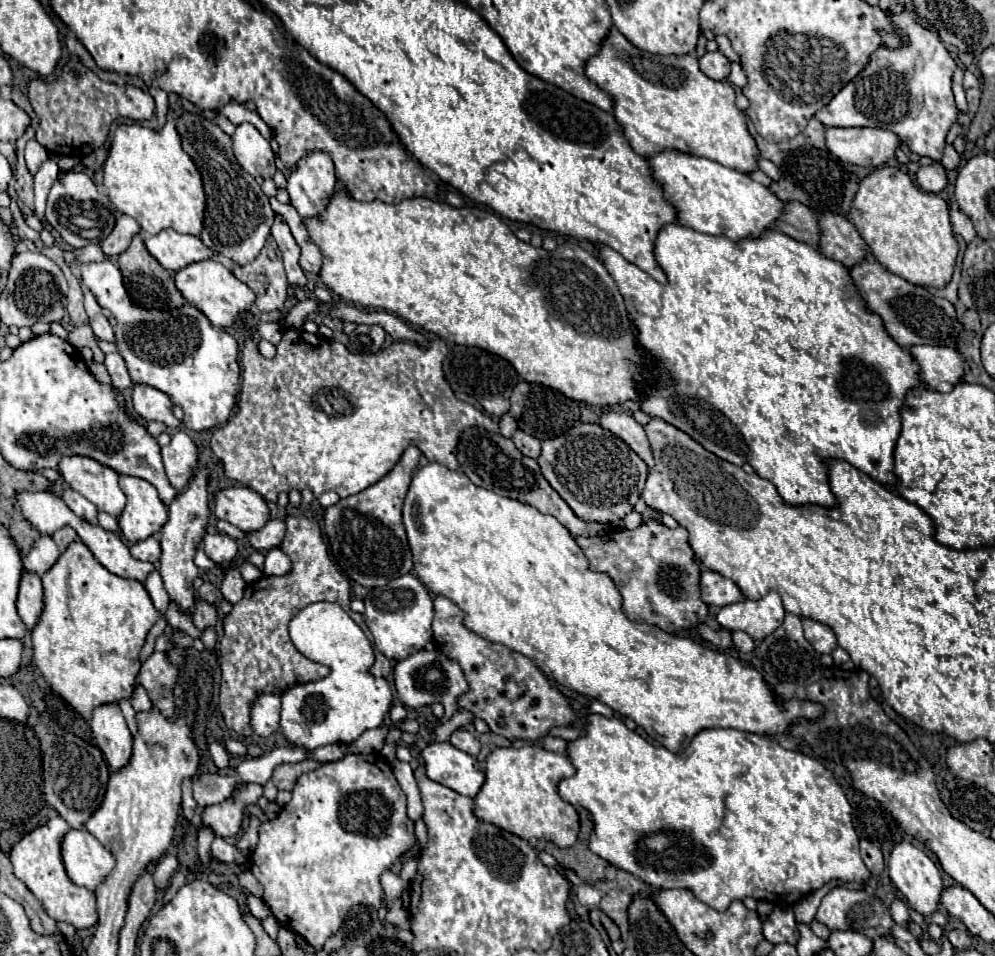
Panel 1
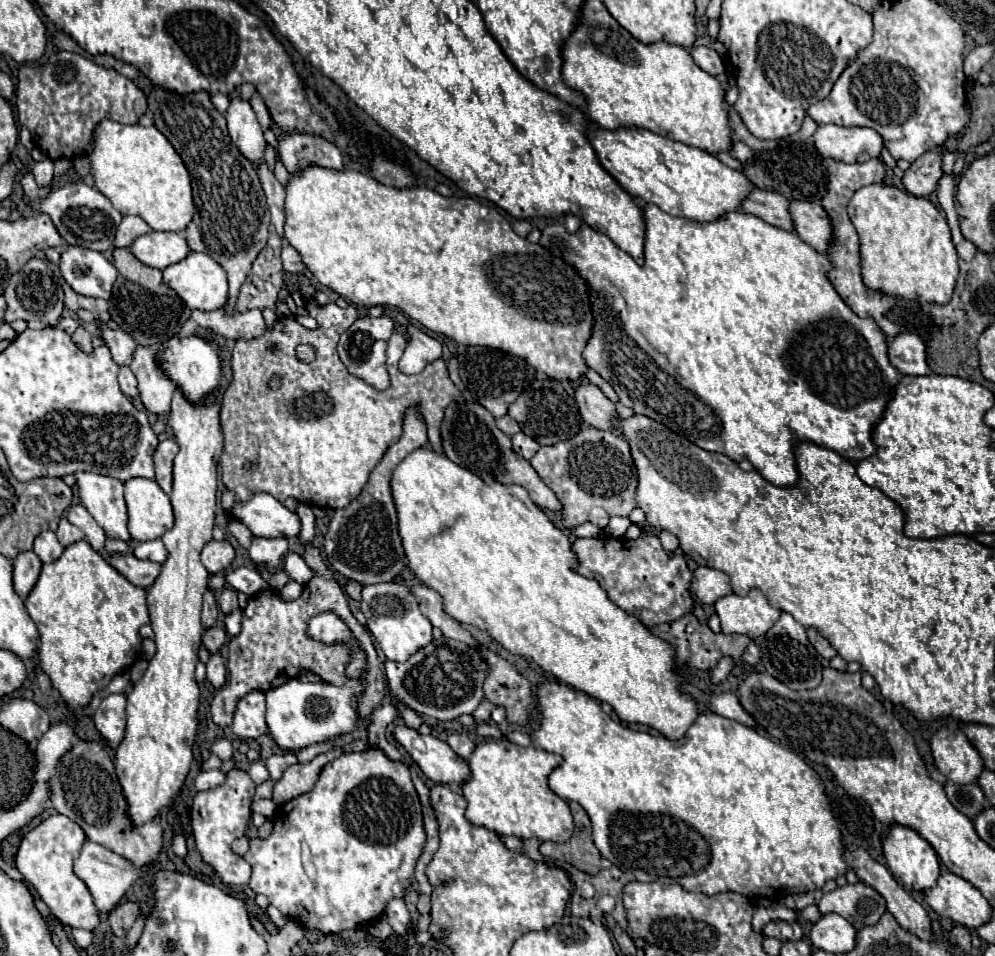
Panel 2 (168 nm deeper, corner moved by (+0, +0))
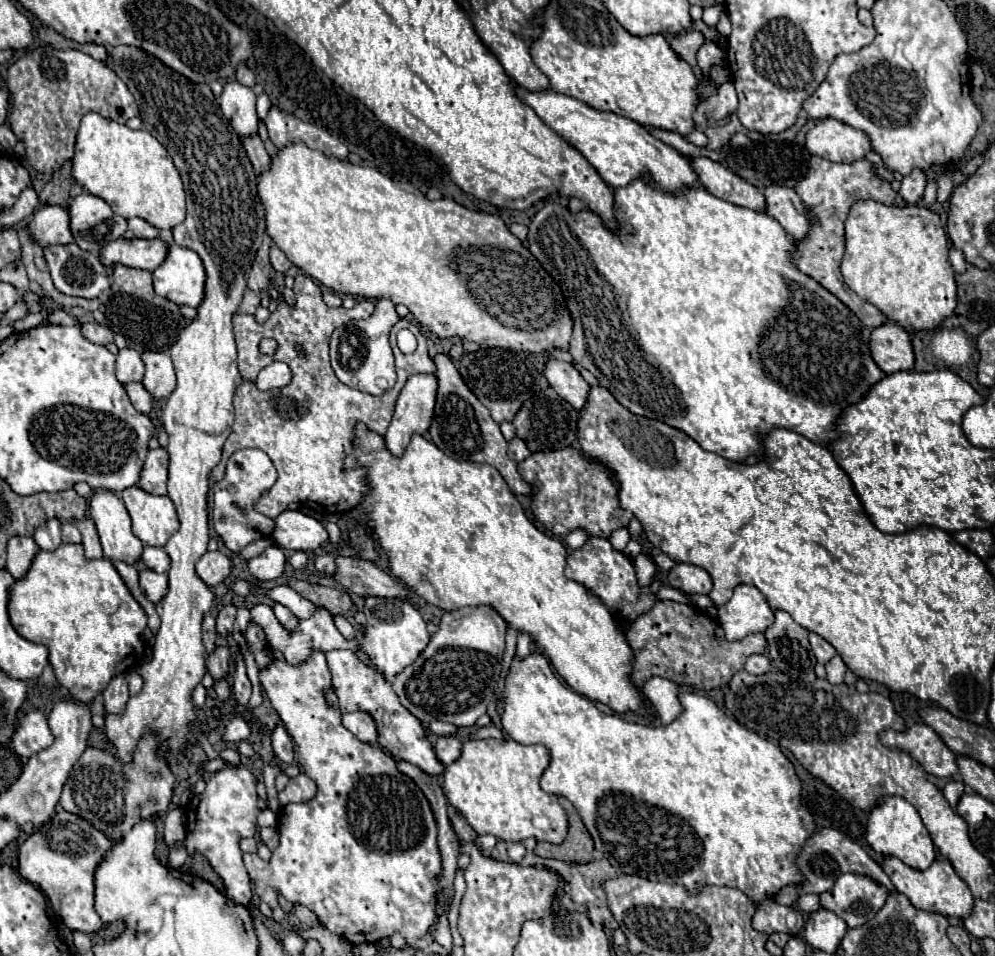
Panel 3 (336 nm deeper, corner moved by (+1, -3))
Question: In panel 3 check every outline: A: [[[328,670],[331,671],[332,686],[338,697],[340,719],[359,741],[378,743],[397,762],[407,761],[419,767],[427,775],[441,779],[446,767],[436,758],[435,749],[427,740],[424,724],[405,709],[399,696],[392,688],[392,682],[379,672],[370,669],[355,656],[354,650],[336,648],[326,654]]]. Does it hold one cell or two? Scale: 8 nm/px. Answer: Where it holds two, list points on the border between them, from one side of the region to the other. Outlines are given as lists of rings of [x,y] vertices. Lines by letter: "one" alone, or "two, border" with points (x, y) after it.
A: two, border (340, 711), (365, 710), (374, 720), (378, 742)

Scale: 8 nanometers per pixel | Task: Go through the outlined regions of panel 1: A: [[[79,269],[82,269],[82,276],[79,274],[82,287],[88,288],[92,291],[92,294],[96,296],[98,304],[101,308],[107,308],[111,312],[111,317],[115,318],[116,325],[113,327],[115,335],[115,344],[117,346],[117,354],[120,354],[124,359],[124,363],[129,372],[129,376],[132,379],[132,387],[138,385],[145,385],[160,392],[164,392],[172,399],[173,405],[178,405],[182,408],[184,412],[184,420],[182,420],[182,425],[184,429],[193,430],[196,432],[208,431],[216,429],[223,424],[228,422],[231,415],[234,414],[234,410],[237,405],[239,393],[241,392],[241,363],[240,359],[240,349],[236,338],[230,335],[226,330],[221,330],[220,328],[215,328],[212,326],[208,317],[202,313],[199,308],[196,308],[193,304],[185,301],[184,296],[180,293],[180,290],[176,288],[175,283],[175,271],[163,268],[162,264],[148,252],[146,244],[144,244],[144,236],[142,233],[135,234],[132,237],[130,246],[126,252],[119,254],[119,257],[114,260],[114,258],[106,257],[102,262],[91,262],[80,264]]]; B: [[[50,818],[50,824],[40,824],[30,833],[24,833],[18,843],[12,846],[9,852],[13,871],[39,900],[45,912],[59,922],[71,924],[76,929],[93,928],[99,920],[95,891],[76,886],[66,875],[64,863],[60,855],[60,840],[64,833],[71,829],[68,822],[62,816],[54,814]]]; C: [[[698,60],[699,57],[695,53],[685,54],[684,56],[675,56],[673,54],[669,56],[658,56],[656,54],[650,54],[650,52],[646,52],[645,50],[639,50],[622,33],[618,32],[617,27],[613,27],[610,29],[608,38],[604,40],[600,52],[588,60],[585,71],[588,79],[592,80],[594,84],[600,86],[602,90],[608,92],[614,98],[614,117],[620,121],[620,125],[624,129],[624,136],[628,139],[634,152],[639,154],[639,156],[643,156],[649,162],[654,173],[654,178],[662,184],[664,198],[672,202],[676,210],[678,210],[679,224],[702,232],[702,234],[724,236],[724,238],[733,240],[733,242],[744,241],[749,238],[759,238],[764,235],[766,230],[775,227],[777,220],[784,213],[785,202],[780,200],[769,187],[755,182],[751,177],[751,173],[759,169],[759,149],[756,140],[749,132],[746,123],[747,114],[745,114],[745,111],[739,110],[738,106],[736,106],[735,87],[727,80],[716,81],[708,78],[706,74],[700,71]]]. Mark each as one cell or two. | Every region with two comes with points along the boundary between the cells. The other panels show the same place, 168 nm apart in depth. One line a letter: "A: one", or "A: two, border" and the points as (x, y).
A: two, border (116, 260), (127, 292), (138, 303), (156, 308), (173, 308), (179, 307), (185, 301)
B: one
C: two, border (646, 158), (665, 149), (672, 149), (707, 157), (750, 175)

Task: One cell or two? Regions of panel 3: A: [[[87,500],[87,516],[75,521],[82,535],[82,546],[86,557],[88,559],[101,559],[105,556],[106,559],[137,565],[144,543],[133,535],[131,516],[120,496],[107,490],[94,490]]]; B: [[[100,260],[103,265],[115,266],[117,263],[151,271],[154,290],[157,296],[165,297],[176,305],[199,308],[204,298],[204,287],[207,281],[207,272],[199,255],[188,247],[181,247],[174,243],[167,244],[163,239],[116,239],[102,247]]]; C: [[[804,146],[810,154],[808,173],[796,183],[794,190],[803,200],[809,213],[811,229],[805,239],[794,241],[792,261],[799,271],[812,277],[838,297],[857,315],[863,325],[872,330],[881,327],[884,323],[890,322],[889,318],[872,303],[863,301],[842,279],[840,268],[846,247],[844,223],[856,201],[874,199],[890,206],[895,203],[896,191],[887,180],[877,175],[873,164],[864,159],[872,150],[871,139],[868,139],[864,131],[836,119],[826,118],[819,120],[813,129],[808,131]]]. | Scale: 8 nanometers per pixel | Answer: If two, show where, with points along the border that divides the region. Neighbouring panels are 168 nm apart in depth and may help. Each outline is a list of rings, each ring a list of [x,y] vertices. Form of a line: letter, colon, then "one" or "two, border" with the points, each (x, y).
A: two, border (87, 515), (96, 528), (104, 555)
B: two, border (169, 244), (166, 257), (151, 271)
C: two, border (810, 156), (822, 156), (835, 162), (852, 162), (863, 158)

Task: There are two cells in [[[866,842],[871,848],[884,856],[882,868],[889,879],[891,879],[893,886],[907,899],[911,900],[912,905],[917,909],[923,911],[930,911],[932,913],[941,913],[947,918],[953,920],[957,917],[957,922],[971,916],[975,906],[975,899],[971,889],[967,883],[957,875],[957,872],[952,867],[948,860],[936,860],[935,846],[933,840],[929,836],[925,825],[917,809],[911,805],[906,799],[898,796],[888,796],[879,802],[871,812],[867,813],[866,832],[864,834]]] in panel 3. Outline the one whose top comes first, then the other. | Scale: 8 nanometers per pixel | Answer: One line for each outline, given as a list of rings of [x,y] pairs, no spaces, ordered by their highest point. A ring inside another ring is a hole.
[[[888,796],[867,813],[866,842],[884,857],[897,857],[902,863],[915,869],[926,871],[936,860],[935,846],[929,836],[917,809],[906,799]]]
[[[884,857],[882,868],[889,879],[891,879],[893,886],[907,899],[911,900],[912,905],[917,909],[923,911],[930,911],[932,913],[941,913],[947,918],[953,920],[957,917],[957,922],[971,916],[975,906],[975,899],[971,889],[967,883],[957,875],[957,872],[952,867],[948,860],[935,860],[935,862],[926,871],[915,871],[911,867],[902,863],[897,857]]]

